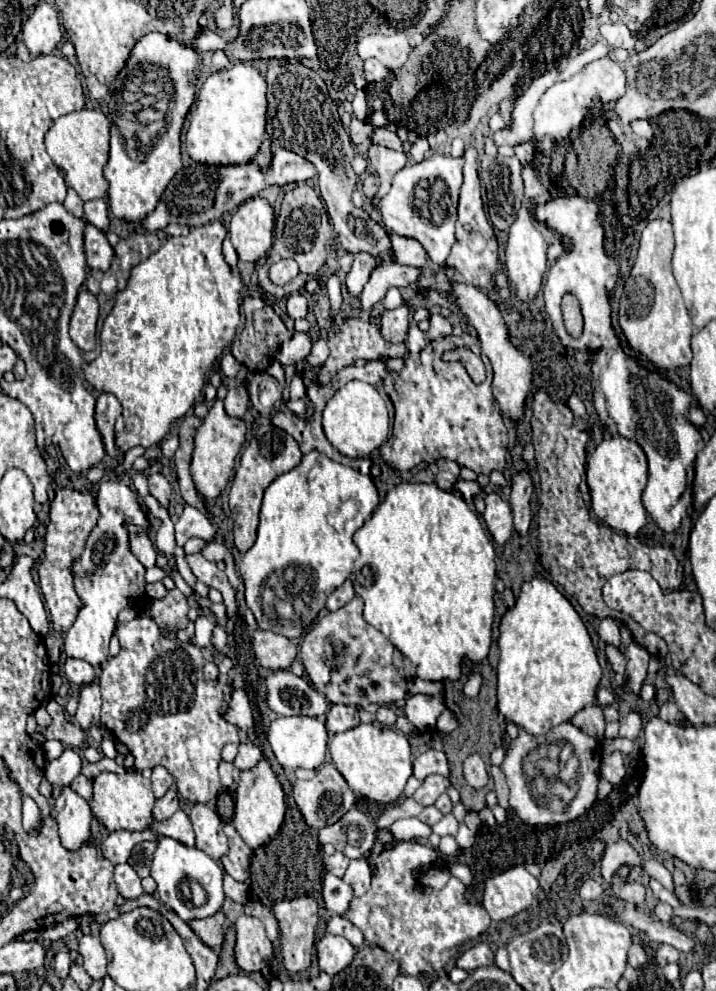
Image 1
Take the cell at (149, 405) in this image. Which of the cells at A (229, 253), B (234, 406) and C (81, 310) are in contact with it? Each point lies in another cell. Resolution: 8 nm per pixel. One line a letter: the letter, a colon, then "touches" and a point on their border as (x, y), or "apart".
A: touches (224, 258)
B: apart
C: touches (98, 335)

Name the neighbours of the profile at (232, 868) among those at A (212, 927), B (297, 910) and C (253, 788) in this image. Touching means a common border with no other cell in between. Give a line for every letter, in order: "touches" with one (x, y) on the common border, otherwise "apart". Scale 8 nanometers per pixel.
A: apart
B: apart
C: touches (241, 837)

